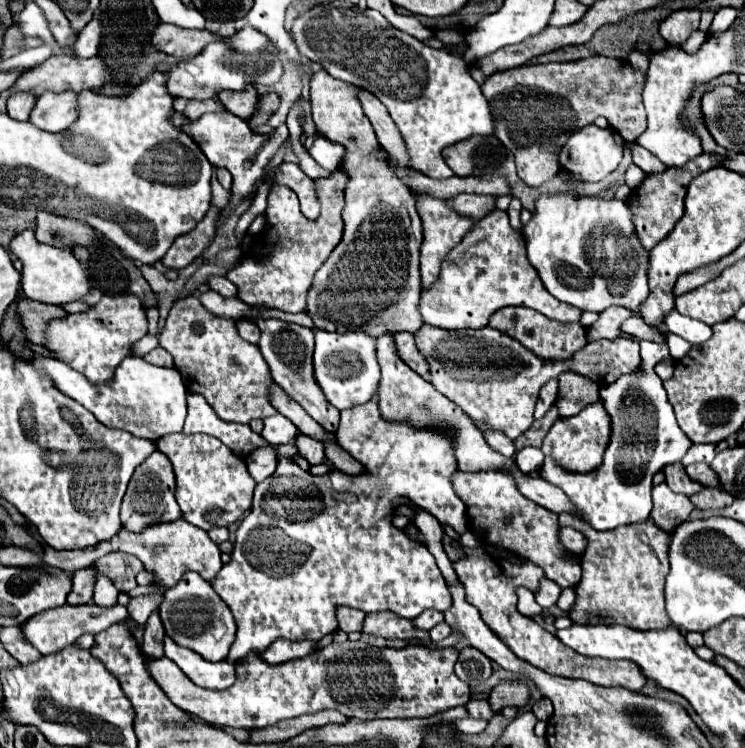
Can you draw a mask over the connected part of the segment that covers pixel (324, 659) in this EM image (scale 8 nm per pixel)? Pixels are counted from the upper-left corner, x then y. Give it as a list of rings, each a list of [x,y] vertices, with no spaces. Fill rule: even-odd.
[[[365,639],[347,641],[347,643],[331,643],[321,651],[313,651],[307,657],[291,659],[279,665],[271,665],[261,659],[259,651],[251,651],[245,659],[235,663],[237,679],[225,691],[207,691],[197,687],[171,659],[161,657],[153,663],[147,663],[151,677],[165,691],[165,695],[183,711],[189,711],[199,721],[217,727],[241,727],[241,729],[263,729],[267,725],[279,723],[283,719],[293,719],[305,713],[317,713],[323,709],[337,709],[349,719],[411,719],[411,717],[431,717],[437,711],[445,711],[457,705],[465,705],[469,701],[469,685],[459,681],[454,672],[459,651],[453,647],[429,649],[425,645],[407,645],[403,649],[391,647],[373,647]]]

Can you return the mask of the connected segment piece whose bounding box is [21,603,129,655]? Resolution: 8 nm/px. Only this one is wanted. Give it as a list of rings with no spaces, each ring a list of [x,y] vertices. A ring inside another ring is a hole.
[[[61,605],[57,609],[49,609],[49,611],[41,611],[39,615],[33,615],[31,619],[27,619],[21,625],[21,635],[27,643],[31,643],[41,655],[51,655],[57,653],[69,645],[73,645],[81,635],[91,633],[97,635],[101,631],[105,631],[107,627],[111,627],[113,623],[123,623],[129,621],[129,611],[123,605],[111,607],[111,609],[103,609],[97,605]]]

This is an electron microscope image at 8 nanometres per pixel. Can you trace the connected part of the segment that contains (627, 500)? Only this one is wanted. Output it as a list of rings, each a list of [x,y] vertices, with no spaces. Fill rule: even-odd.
[[[623,375],[617,383],[601,387],[601,399],[605,399],[605,409],[613,415],[613,439],[605,453],[605,463],[589,475],[573,475],[569,471],[561,471],[553,459],[547,459],[541,467],[541,477],[561,487],[593,529],[615,529],[619,525],[645,523],[653,507],[653,475],[665,465],[681,461],[693,441],[689,441],[689,437],[679,429],[677,421],[671,425],[653,425],[653,421],[645,421],[649,415],[669,415],[669,401],[665,393],[635,393],[635,375]]]

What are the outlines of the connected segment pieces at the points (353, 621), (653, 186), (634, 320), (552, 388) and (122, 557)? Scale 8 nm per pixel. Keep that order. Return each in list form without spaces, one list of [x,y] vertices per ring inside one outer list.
[[[337,607],[337,621],[339,621],[339,629],[345,631],[345,633],[351,633],[351,631],[361,631],[363,627],[363,619],[365,615],[357,609],[351,609],[351,607]]]
[[[701,153],[699,157],[695,157],[691,163],[687,163],[685,167],[679,167],[679,169],[665,169],[663,173],[653,173],[653,175],[647,175],[645,183],[641,187],[637,187],[631,197],[627,199],[631,209],[633,209],[633,227],[635,227],[635,233],[641,241],[641,245],[651,251],[653,245],[657,245],[673,227],[675,223],[683,217],[683,199],[685,199],[685,193],[687,193],[687,187],[689,183],[701,173],[701,171],[707,171],[711,167],[719,167],[727,161],[729,157],[727,155],[717,155],[717,153]]]
[[[633,315],[631,319],[627,319],[623,325],[621,325],[623,333],[627,335],[633,335],[637,339],[645,339],[645,341],[653,341],[653,343],[663,343],[665,337],[661,335],[661,331],[649,327],[639,315]]]
[[[551,379],[541,387],[537,409],[535,409],[535,419],[541,419],[555,405],[555,401],[557,401],[557,379]]]
[[[113,551],[109,555],[103,555],[101,559],[97,559],[95,569],[105,575],[107,579],[113,581],[113,585],[119,591],[131,591],[137,587],[137,573],[143,569],[143,563],[129,553],[121,553],[121,551]]]

